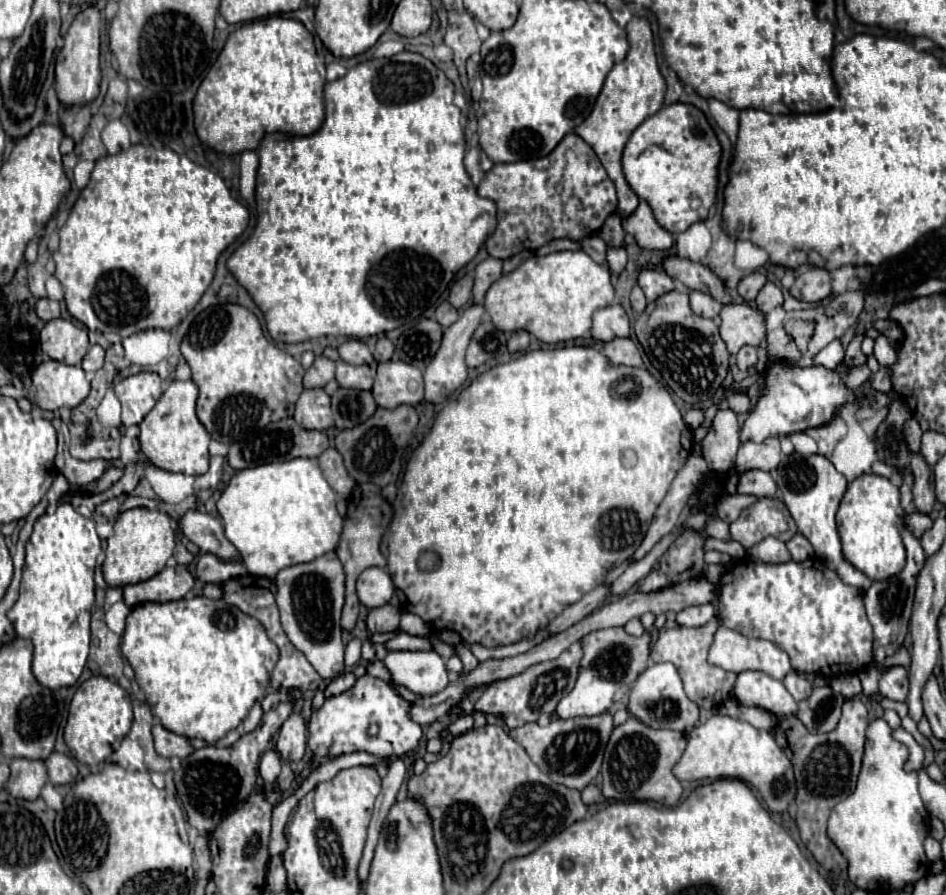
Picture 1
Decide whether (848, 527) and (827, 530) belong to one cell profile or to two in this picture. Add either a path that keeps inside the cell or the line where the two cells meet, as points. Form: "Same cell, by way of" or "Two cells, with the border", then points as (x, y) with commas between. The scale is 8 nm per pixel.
Two cells, with the border (848, 483), (847, 491), (841, 500), (836, 515), (842, 553), (847, 562), (853, 564), (857, 570), (863, 572), (872, 581)

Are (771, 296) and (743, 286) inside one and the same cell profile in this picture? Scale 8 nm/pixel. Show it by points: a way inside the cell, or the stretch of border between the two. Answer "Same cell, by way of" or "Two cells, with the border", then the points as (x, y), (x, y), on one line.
Two cells, with the border (754, 303), (761, 288), (770, 279)

